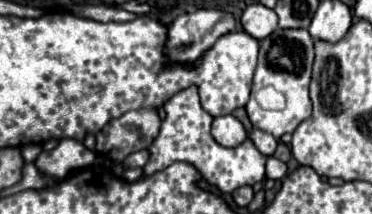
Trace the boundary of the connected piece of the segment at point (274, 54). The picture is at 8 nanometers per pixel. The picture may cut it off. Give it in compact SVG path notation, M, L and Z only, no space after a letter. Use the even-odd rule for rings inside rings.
M278 28L268 38L264 38L260 42L260 56L258 56L258 66L254 72L252 96L250 96L250 102L246 104L246 112L248 112L248 118L252 120L254 128L260 128L280 140L282 134L294 132L296 126L312 114L312 100L308 94L312 62L314 62L314 40L308 34L308 30L282 30L282 28ZM268 84L286 96L284 110L264 110L254 100L254 94L260 90L260 86L268 86Z

